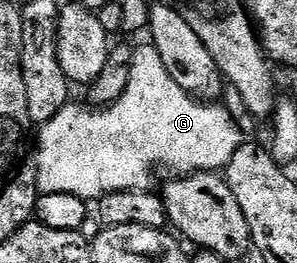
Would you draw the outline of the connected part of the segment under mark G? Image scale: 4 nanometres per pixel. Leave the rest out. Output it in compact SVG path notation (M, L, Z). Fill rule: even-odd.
M145 45L146 47L135 46L133 48L133 59L131 61L131 76L128 77L127 88L124 89L123 95L112 103L110 106L99 106L95 109L90 105L81 107L77 101L67 103L64 109L60 109L60 113L56 113L56 117L52 117L52 121L41 124L40 130L36 135L36 158L38 161L38 190L41 194L48 193L72 193L76 197L87 201L97 201L103 195L110 191L144 191L151 186L150 178L154 175L154 170L158 166L167 167L168 170L174 171L175 176L193 175L199 171L209 171L211 173L221 172L232 161L232 157L236 153L236 149L240 149L244 142L242 136L242 127L234 120L234 115L223 104L218 101L203 101L194 98L184 89L180 89L180 85L176 85L176 81L172 81L172 77L168 77L168 69L164 69L164 61L160 61L160 53L156 53L153 45Z

